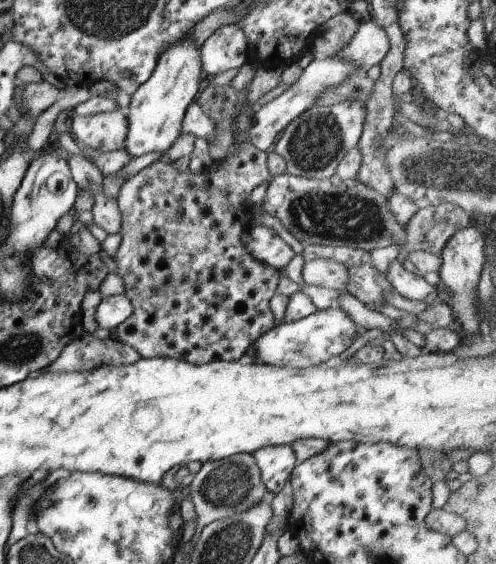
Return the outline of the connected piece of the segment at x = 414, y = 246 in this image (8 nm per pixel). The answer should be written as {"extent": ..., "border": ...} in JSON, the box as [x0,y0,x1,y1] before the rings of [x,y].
{"extent":[401,202,472,256],"border":[[[443,202],[425,209],[418,208],[412,218],[405,224],[405,241],[401,251],[408,254],[414,251],[426,251],[439,256],[443,244],[457,231],[471,225],[472,216],[456,204]]]}

